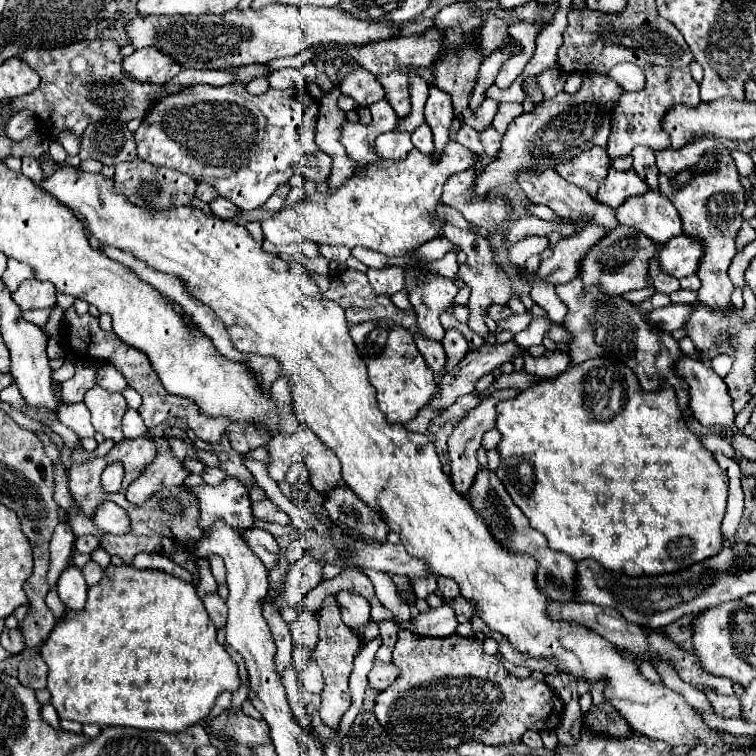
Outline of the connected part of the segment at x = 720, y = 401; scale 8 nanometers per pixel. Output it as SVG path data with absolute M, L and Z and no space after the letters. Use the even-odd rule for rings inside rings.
M686 357L680 361L678 365L678 373L684 377L684 381L690 385L690 409L694 413L694 417L700 421L700 425L708 427L714 431L714 435L726 439L728 433L732 433L734 427L734 409L732 409L732 399L728 395L728 387L726 383L722 381L720 375L716 375L708 365L704 365L702 361L698 359L692 359L692 357ZM716 429L728 429L728 431L716 431Z

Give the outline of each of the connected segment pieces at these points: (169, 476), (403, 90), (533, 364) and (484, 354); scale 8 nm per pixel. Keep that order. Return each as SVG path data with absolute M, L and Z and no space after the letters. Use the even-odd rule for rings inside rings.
M166 439L156 443L156 447L158 447L158 455L152 461L152 467L148 467L148 471L144 471L144 475L140 475L140 479L136 479L126 489L126 499L132 505L142 505L152 495L156 495L160 489L182 485L184 477L188 475L188 471L182 467L182 461L178 461L170 453Z
M394 71L392 75L382 75L378 79L384 87L384 99L392 105L398 117L408 115L410 111L410 81L408 73Z
M546 351L542 357L526 357L526 373L538 377L558 377L568 369L568 355L564 351Z
M508 341L508 343L502 343L502 345L486 345L486 347L482 347L482 349L478 349L478 351L468 351L466 353L466 357L452 369L452 371L448 371L442 379L440 379L440 387L438 387L438 391L434 393L434 397L432 397L432 403L428 403L426 407L422 407L420 409L420 413L412 419L412 421L408 421L406 423L406 429L410 429L410 431L414 431L414 433L426 433L428 431L428 425L430 425L430 421L434 419L434 417L438 417L440 415L440 411L444 411L446 407L450 407L458 397L462 397L462 395L466 395L466 393L472 393L476 387L476 381L482 377L482 375L486 375L486 373L490 373L490 371L494 371L496 367L500 367L502 363L506 363L506 361L510 361L514 355L520 355L520 347L516 345L516 343L512 343L512 341Z

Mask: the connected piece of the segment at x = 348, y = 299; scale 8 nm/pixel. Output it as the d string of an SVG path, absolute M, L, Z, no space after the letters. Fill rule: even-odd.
M346 269L346 271L342 271L338 277L334 277L334 279L330 281L328 291L324 291L324 299L336 301L336 303L346 311L346 321L348 321L350 325L366 323L366 321L376 321L376 319L388 317L388 319L392 319L396 325L400 325L400 327L404 327L404 329L408 329L408 331L414 331L414 327L416 327L416 313L414 313L414 311L408 311L408 313L406 313L406 311L400 311L400 309L390 301L388 295L376 295L376 293L372 291L372 287L370 287L366 275L360 273L360 271L356 271L356 269Z

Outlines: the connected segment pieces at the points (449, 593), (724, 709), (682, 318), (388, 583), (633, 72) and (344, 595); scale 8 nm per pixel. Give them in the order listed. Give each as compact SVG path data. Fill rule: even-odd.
M438 577L438 589L440 589L440 593L446 601L452 601L460 595L460 589L458 589L456 581L452 581L450 577Z
M704 691L708 701L712 703L714 711L722 717L742 717L742 709L740 709L740 699L738 697L722 697L716 695L712 691Z
M668 305L668 307L662 307L662 309L654 309L648 313L650 317L650 323L672 333L676 329L682 329L688 319L690 319L690 313L692 313L692 307L688 305Z
M362 567L362 569L364 569L364 575L372 581L378 601L396 615L398 623L408 621L408 619L410 619L410 607L404 605L404 603L398 599L396 587L394 587L392 579L390 579L386 573L380 573L380 571L374 571L374 569L368 569L368 567Z
M622 63L616 65L610 71L610 77L624 87L624 91L640 91L644 89L644 71L640 71L640 67L632 65L632 63Z
M340 591L336 595L336 601L338 601L340 613L342 613L342 621L350 629L370 623L370 603L362 595L356 595L350 591Z

